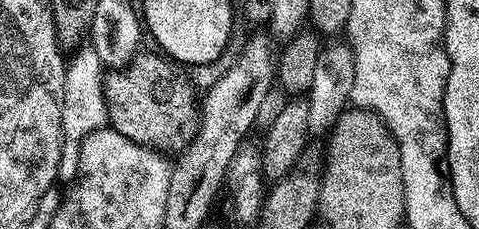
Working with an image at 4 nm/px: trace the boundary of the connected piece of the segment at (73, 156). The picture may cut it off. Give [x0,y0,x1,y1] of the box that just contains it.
[59,45,108,180]

